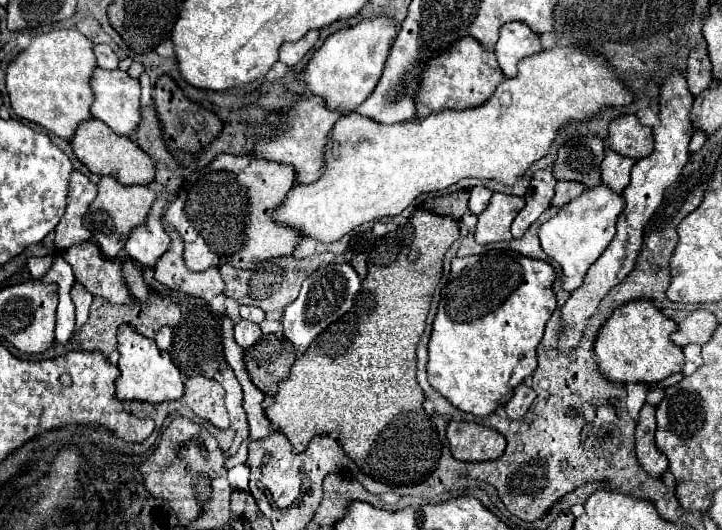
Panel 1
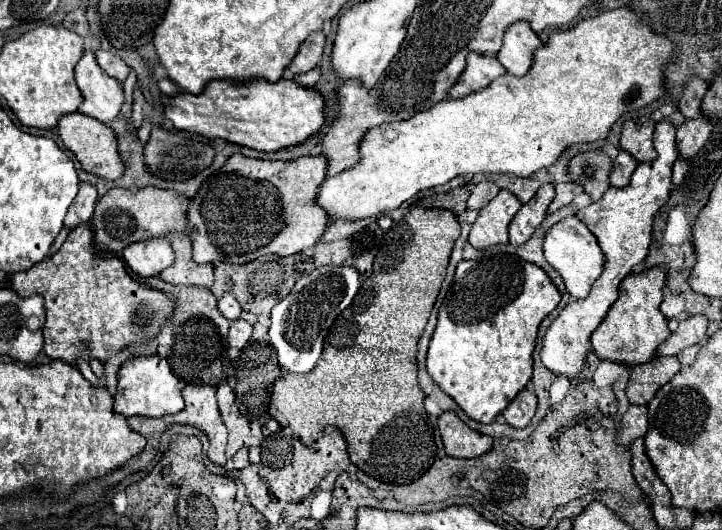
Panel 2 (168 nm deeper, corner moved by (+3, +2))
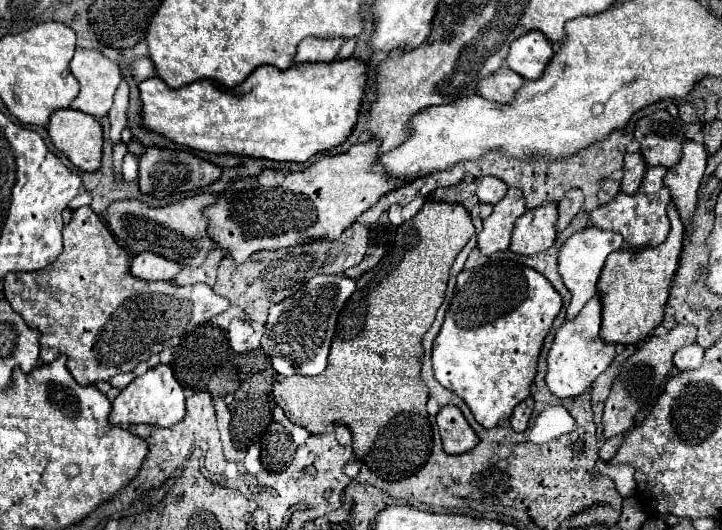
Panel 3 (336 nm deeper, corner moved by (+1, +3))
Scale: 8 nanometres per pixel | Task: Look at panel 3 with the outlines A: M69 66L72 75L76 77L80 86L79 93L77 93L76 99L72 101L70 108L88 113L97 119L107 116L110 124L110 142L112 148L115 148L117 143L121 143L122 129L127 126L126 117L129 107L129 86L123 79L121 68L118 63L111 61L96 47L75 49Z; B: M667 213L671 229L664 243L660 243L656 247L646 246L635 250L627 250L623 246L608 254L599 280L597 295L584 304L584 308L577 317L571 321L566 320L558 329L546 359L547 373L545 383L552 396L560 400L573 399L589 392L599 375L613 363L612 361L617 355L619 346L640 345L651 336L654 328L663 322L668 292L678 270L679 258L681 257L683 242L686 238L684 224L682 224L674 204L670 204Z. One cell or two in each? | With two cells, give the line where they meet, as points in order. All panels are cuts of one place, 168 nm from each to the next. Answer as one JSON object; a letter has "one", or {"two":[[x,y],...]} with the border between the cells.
{"A":{"two":[[123,79],[114,91],[112,104],[107,115]]},"B":{"two":[[597,294],[601,303],[599,336],[605,342],[615,343],[618,346]]}}

